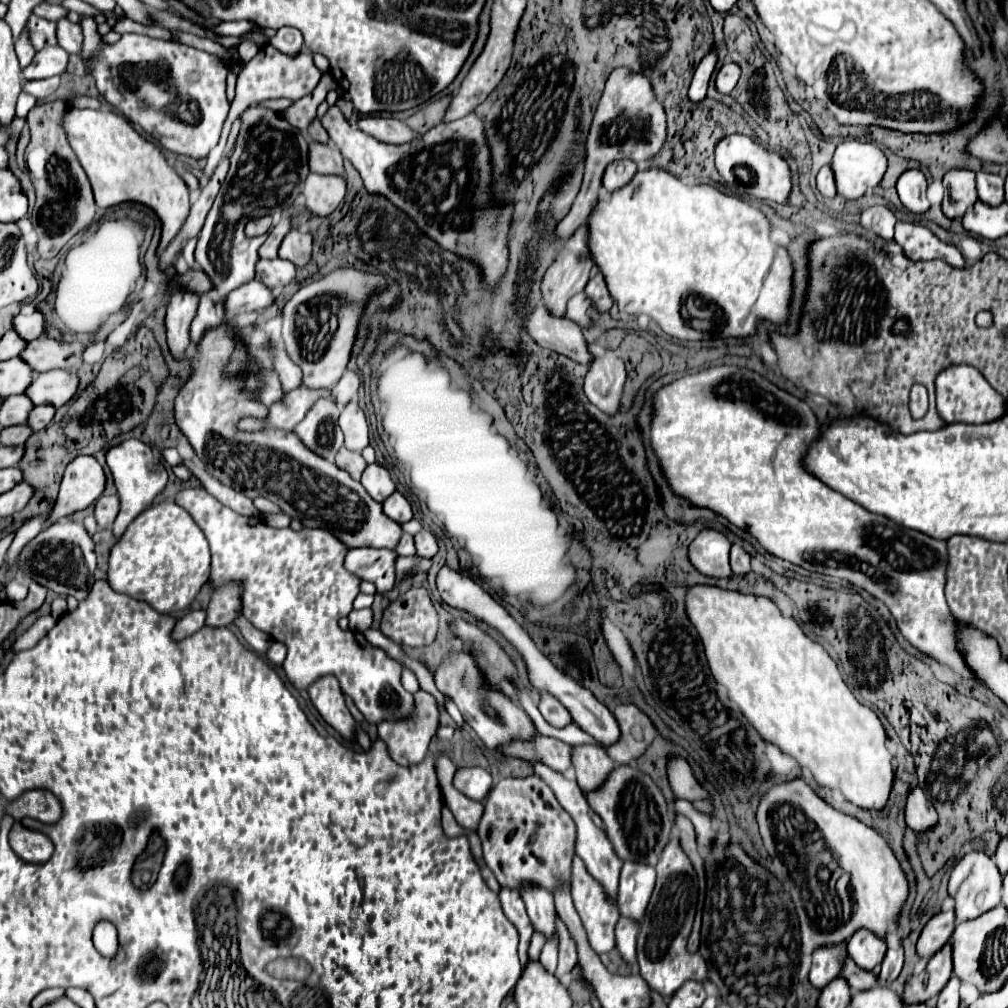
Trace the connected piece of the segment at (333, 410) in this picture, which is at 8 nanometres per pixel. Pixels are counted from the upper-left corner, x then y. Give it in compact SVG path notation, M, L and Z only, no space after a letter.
M319 399L307 411L305 419L295 427L303 443L329 461L333 461L335 453L343 447L343 431L337 423L339 413L341 409L335 405L333 399Z

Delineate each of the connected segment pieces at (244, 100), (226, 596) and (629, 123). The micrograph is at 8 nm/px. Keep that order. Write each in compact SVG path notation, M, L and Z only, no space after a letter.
M265 45L261 47L261 51L243 67L243 71L237 77L237 95L231 103L231 107L227 119L223 125L223 131L219 143L209 152L206 157L206 164L203 169L203 177L211 177L221 161L226 147L228 135L233 121L243 113L243 109L247 109L249 105L261 103L265 99L279 99L279 97L287 97L287 99L301 99L307 93L311 93L315 89L315 85L321 79L321 71L315 67L313 63L313 53L303 51L297 57L289 57L283 55L281 51L277 51L273 45Z
M227 585L223 589L217 589L211 597L211 603L207 607L207 627L227 627L235 621L235 617L241 613L241 589L237 585Z
M627 67L613 69L605 83L603 95L599 99L599 105L587 135L587 161L585 161L585 177L583 177L581 191L569 215L557 225L555 237L561 241L567 241L587 221L599 197L603 171L611 161L625 159L625 157L629 157L635 163L643 163L643 159L651 161L661 151L665 133L667 133L667 115L661 101L657 101L655 91L651 89L651 81L647 81L647 77Z

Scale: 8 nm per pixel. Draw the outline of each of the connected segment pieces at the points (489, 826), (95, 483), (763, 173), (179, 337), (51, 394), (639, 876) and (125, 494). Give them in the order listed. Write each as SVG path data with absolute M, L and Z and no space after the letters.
M537 775L499 781L485 801L477 835L483 843L483 859L499 885L519 889L519 881L531 881L531 885L545 885L549 893L555 893L561 883L571 883L575 823L559 805L549 785Z
M79 455L75 457L63 473L61 491L55 501L55 509L49 523L55 523L71 513L89 507L105 489L105 473L95 457Z
M729 135L719 141L715 149L715 165L721 173L721 177L735 185L741 193L749 193L757 199L767 199L785 205L789 201L793 179L791 179L791 167L783 155L777 151L769 151L767 147L759 145L755 139L745 135Z
M177 289L167 305L167 343L175 361L183 361L191 347L189 325L197 311L199 295Z
M55 369L47 373L39 373L33 377L31 385L25 389L25 395L33 401L33 405L65 405L77 391L77 379L67 371Z
M625 861L619 883L619 913L633 919L643 919L653 887L655 867L639 865L639 861Z
M127 439L115 447L111 447L107 451L107 465L113 473L113 481L115 487L119 491L119 499L121 499L121 511L113 523L113 535L121 537L127 529L127 525L143 511L147 509L153 499L163 491L165 483L167 483L167 471L165 467L159 467L159 457L155 461L155 453L149 445L141 443L139 439Z

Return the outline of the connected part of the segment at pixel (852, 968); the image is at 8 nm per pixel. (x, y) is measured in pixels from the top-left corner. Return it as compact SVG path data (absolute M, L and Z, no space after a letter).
M845 957L845 961L843 961L843 971L839 973L839 977L843 977L847 981L851 991L863 991L863 989L871 989L877 985L877 973L859 969L855 965L855 961L851 961L849 957Z

